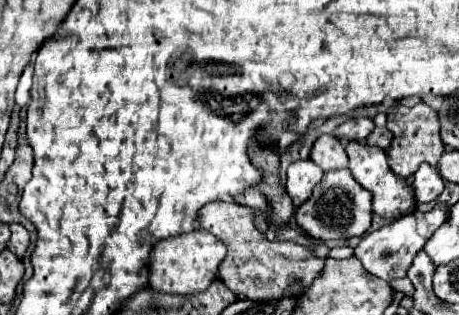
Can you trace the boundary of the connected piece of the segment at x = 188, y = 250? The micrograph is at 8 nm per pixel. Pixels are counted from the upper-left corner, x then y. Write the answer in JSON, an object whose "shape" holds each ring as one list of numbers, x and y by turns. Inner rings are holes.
{"shape":[[196,228,196,232,186,232,184,236,172,236,172,240,160,240,152,250,150,266,150,286,164,294,196,294,206,290,218,274,218,266,226,256,226,246,220,238,210,232]]}

